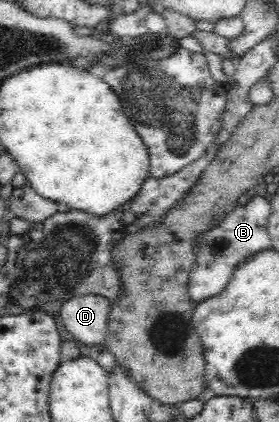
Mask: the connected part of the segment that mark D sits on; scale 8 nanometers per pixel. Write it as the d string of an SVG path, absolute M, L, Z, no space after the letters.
M72 296L58 312L66 331L84 345L105 343L110 301L104 296Z

